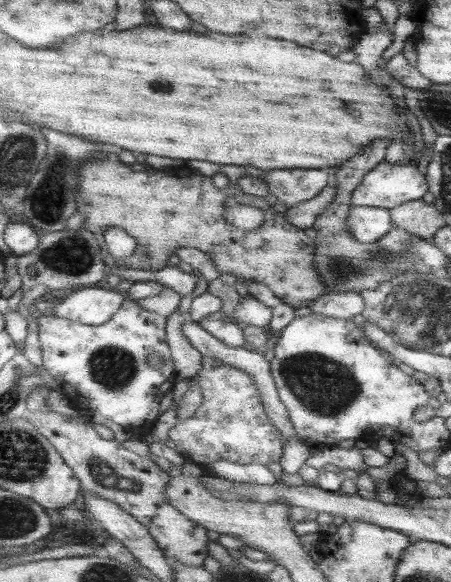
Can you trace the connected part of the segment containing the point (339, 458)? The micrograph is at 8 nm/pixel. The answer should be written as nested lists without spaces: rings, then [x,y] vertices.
[[[326,446],[322,448],[320,452],[316,452],[310,460],[308,460],[308,466],[316,468],[316,470],[324,470],[326,464],[334,464],[336,468],[340,470],[366,470],[370,468],[366,464],[366,458],[364,458],[364,450],[362,448],[338,448],[338,446]]]

